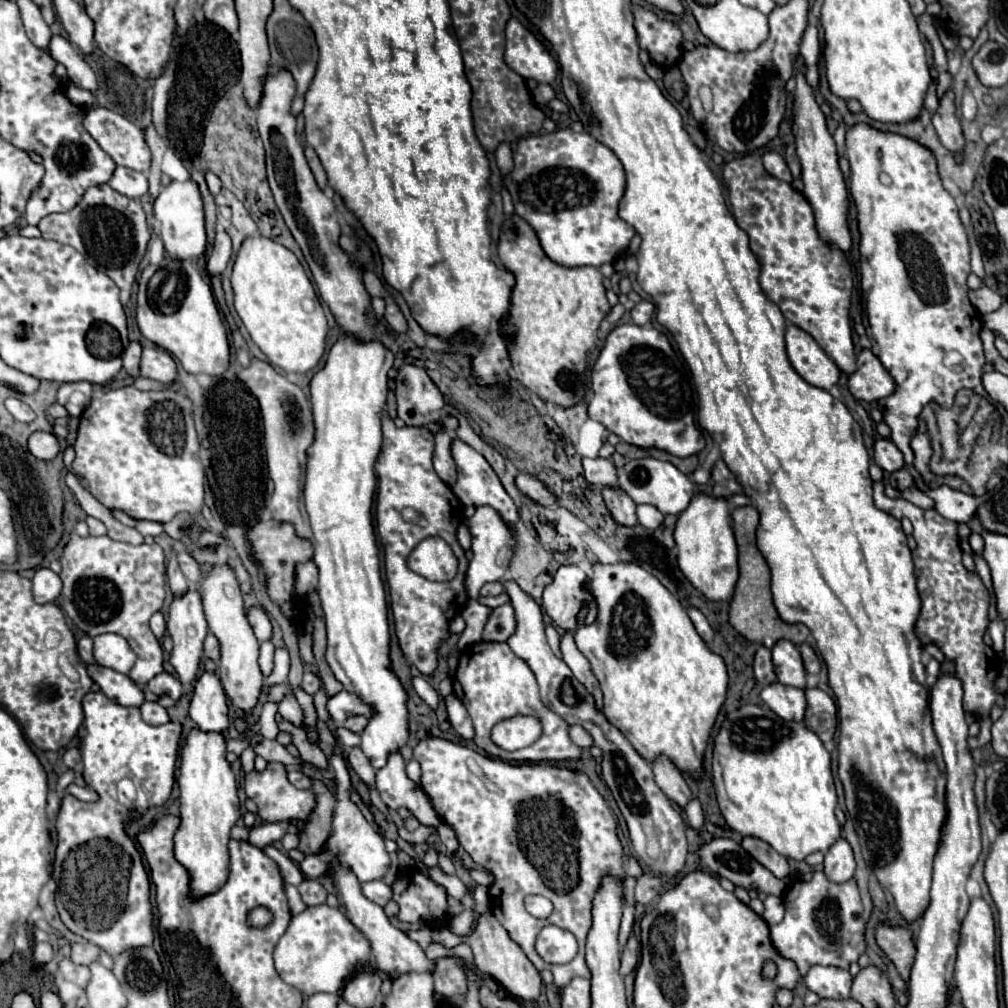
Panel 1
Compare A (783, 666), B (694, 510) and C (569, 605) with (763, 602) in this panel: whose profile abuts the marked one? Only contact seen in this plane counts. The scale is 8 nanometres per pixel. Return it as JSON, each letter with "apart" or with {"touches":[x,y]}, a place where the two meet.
{"A":{"touches":[784,639]},"B":{"touches":[736,553]},"C":"apart"}

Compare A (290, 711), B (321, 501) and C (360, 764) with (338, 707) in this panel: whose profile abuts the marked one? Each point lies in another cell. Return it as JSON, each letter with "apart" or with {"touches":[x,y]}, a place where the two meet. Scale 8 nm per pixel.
{"A":"apart","B":{"touches":[359,700]},"C":"apart"}

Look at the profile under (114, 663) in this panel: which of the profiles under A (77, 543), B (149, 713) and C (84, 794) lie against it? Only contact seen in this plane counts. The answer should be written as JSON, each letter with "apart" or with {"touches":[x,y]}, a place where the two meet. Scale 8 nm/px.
{"A":{"touches":[125,640]},"B":"apart","C":"apart"}

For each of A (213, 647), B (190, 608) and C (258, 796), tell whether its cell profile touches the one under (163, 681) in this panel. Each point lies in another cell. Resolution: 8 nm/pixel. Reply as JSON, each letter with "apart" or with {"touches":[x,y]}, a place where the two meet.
{"A":"apart","B":{"touches":[177,678]},"C":"apart"}

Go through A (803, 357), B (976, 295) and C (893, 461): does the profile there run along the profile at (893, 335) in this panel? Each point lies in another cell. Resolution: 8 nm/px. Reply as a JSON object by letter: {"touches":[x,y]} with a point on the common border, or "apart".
{"A":"apart","B":{"touches":[971,302]},"C":{"touches":[899,450]}}

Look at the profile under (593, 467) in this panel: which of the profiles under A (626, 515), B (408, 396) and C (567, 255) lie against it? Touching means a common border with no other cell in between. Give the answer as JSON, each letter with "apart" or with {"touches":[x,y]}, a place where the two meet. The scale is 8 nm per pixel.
{"A":{"touches":[610,488]},"B":"apart","C":"apart"}

